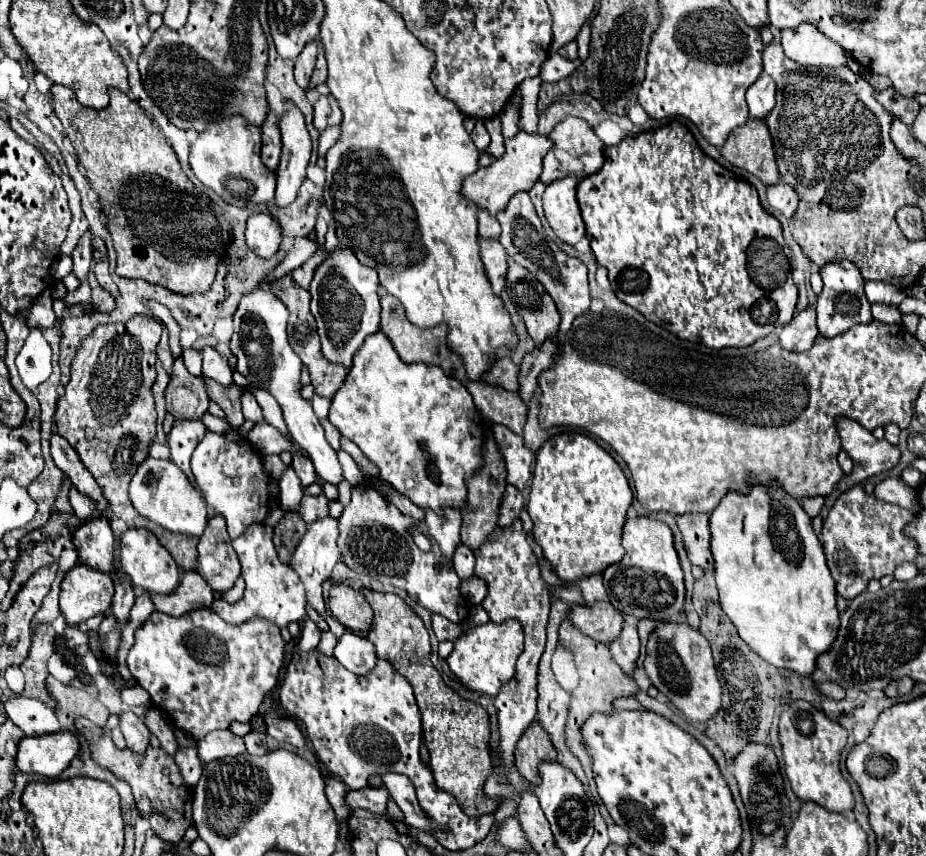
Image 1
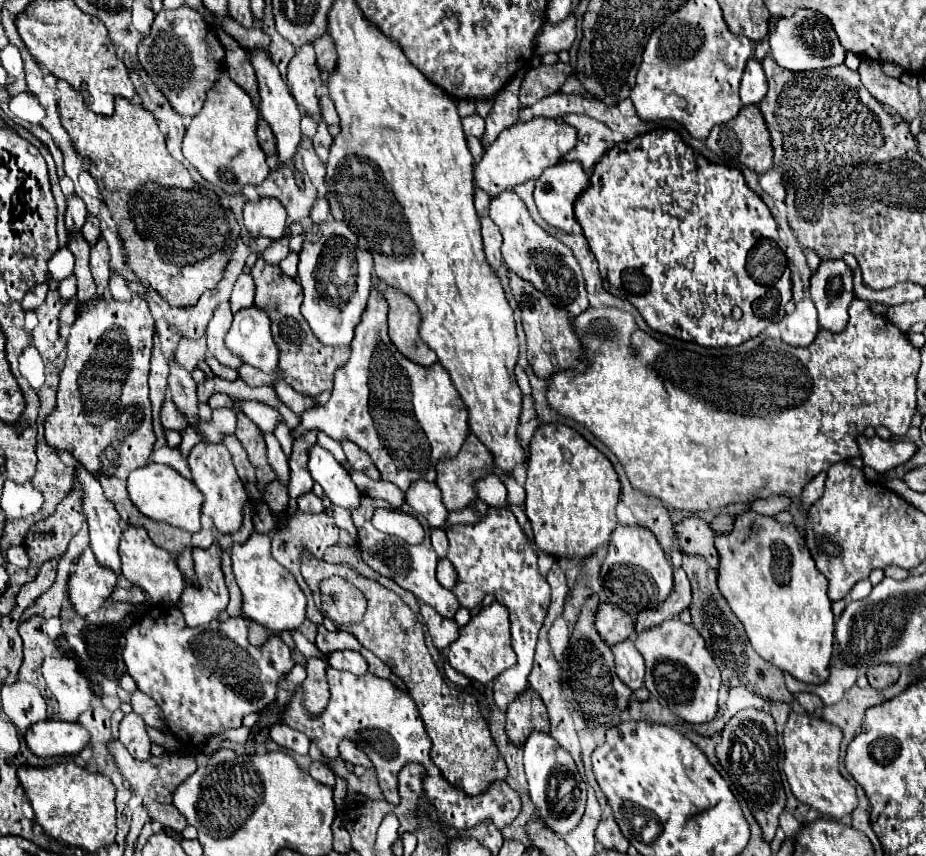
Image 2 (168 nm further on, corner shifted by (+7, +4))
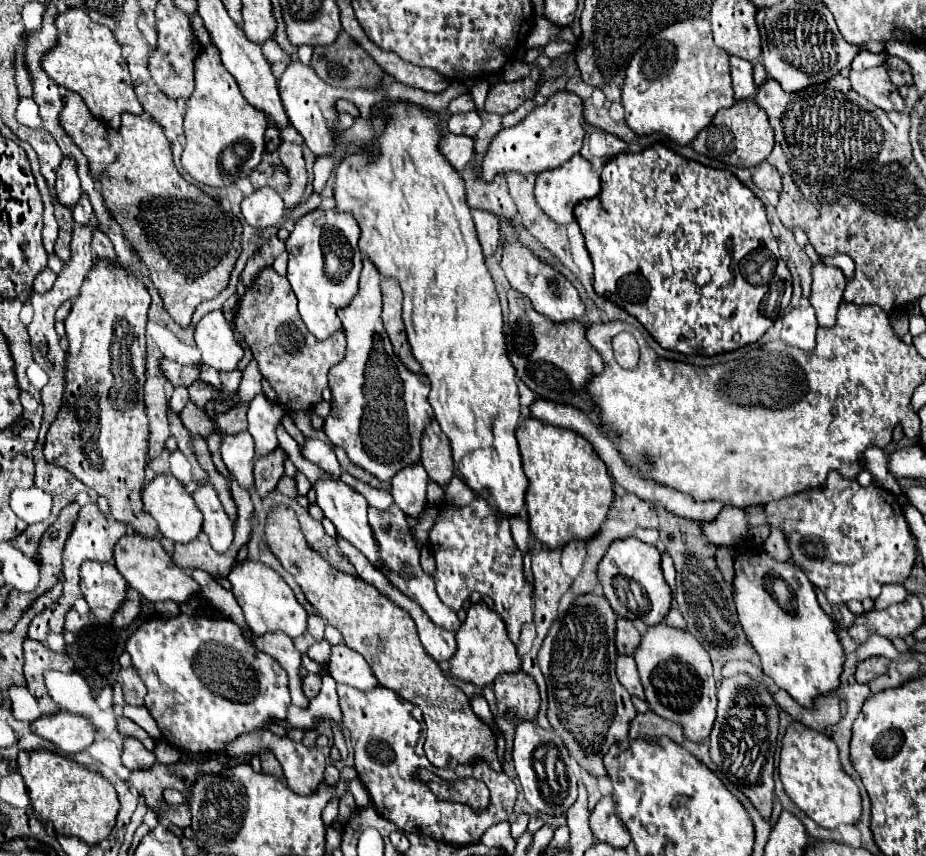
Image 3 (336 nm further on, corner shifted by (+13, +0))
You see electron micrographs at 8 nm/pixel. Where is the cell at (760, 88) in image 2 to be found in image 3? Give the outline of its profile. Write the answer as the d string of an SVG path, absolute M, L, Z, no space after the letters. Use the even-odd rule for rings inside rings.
M730 56L730 76L732 76L732 88L734 88L736 100L754 96L756 86L752 80L752 64L750 62L746 62L738 56Z

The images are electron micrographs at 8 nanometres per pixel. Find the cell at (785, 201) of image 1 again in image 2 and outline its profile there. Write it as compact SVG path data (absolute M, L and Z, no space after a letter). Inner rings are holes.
M770 168L768 172L764 172L760 176L760 186L766 194L770 194L774 198L774 202L784 202L786 186L784 186L784 180L776 168Z

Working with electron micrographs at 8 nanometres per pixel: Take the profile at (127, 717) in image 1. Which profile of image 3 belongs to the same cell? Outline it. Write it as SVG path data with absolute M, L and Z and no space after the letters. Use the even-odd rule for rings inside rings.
M132 736L124 738L124 752L122 752L122 764L128 770L144 770L144 768L152 768L152 764L156 762L156 756L152 752L148 752L144 748L144 744L140 744L138 740L134 740Z

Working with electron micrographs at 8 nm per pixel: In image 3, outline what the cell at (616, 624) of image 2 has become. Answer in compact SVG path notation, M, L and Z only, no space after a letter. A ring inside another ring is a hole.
M618 618L616 622L616 648L620 654L632 656L640 644L640 632L626 618Z

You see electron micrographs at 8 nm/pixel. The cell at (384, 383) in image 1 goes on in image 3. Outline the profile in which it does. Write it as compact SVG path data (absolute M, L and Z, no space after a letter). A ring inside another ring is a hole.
M364 258L362 276L358 282L358 294L340 312L340 320L348 338L348 352L342 362L330 368L330 374L328 374L330 390L332 390L332 414L324 422L324 432L334 446L340 446L346 450L348 458L356 466L364 468L366 472L370 472L372 476L380 480L390 480L398 470L420 460L420 438L422 438L424 426L432 420L434 414L428 404L430 382L426 380L426 376L410 372L396 358L396 354L388 354L384 350L384 346L388 346L388 338L384 336L386 330L380 318L380 310L382 310L380 298L382 298L380 274L376 272L374 264L370 264L370 260Z

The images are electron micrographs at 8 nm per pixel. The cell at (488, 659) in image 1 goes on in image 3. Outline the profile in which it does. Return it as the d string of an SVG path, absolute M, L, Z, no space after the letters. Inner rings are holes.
M476 602L468 608L466 620L456 632L456 642L458 642L458 650L450 658L450 674L458 680L472 682L480 688L486 688L494 684L494 678L498 674L520 670L522 660L516 654L516 646L508 636L506 624L492 608L486 606L486 602Z

